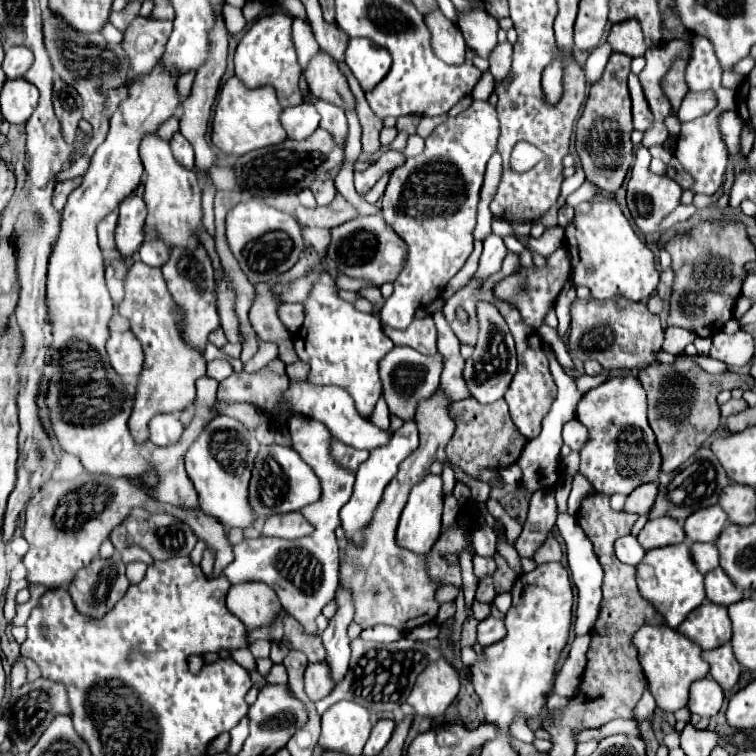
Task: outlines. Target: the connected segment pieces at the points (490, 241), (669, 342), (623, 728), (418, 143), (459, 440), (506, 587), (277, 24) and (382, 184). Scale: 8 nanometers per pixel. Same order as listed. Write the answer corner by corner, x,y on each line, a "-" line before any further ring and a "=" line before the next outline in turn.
490,233
484,239
484,251
482,251
482,257
480,257
480,267
476,271
476,277
484,279
484,277
500,271
504,255
506,255
506,245
504,245
502,237
=
668,327
666,329
666,341
664,341
664,351
672,353
672,355
680,355
684,351
684,347
688,343
692,343
696,339
696,335
692,331
686,329
678,329
678,327
=
614,719
600,728
582,731
577,737
577,743
590,741
593,739
601,741
611,735
619,733
639,735
640,732
637,721
=
410,135
408,143
406,143
406,149
402,151
402,155
408,159
408,157
414,157
414,155
420,155
422,149
424,149
424,139
420,135
=
462,399
450,405
450,417
456,423
456,431
448,441
446,455
454,465
464,469
468,475
476,477
476,471
480,467
492,467
492,469
508,467
516,463
516,459
520,457
526,439
520,435
518,427
510,419
508,403
504,399
490,403
488,407
480,407
474,399
=
498,559
496,563
498,563
498,569
496,569
496,573
492,575
494,587
496,587
496,595
508,593
508,591
512,589
514,581
516,581
516,573
508,567
508,563
506,563
504,559
=
286,13
264,15
248,29
248,33
242,37
242,41
236,47
234,67
236,67
236,77
250,89
272,85
278,93
278,101
282,107
294,107
304,101
300,89
302,69
292,41
292,17
=
390,172
384,173
375,186
370,190
370,193
366,193
366,195
364,195
364,201
368,201
368,203
372,203
372,205
374,205
374,203
376,203
376,201
378,201
378,199
383,195
389,178

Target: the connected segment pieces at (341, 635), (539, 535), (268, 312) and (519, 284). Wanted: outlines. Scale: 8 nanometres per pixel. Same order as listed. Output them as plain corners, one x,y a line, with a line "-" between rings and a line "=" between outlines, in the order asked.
338,587
336,591
338,611
336,617
330,619
330,625
322,633
322,643
326,649
326,663
330,667
332,683
338,685
344,675
348,673
348,661
350,661
350,639
346,635
346,629
352,621
352,599
348,591
=
540,489
530,499
528,519
522,525
522,535
516,541
520,557
534,557
538,547
546,541
548,533
556,523
556,501
554,489
=
260,285
256,287
256,301
250,309
250,323
258,335
260,341
276,341
280,351
284,355
279,355
286,365
296,362
294,350
294,340
290,333
284,329
276,315
278,303
272,301
272,285
=
560,247
552,255
548,255
544,267
524,267
524,265
520,265
512,275
500,279
494,285
494,295
496,295
496,299
516,307
520,311
522,321
528,327
538,331
544,325
544,319
546,319
550,307
556,303
560,291
564,289
564,285
568,281
568,275
570,275
570,253
568,253
566,247

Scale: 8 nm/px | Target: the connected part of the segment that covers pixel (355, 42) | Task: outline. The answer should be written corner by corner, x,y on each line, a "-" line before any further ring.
350,39
346,51
346,65
360,81
362,89
370,91
390,71
392,57
386,49
374,45
370,39

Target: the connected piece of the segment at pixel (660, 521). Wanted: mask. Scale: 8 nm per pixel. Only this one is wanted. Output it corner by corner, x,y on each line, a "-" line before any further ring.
658,517
658,519
650,519
644,529
638,533
638,541
640,545
648,551
648,549
656,549
662,545
674,545
674,543
682,543
686,539
684,535
684,527
672,519
672,517

